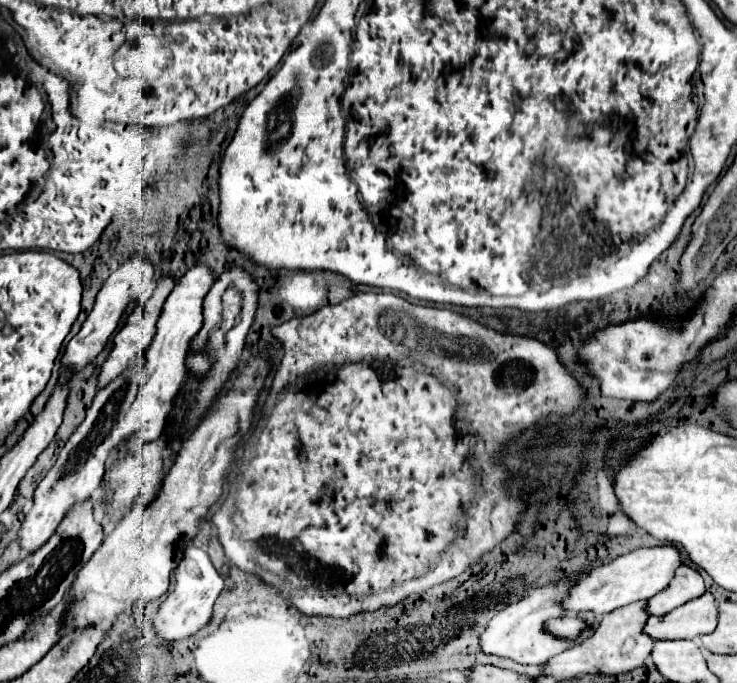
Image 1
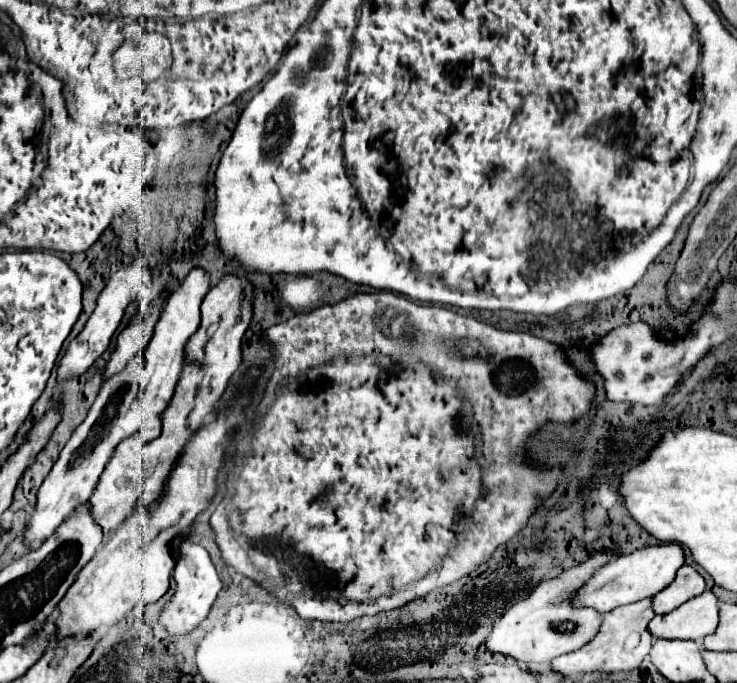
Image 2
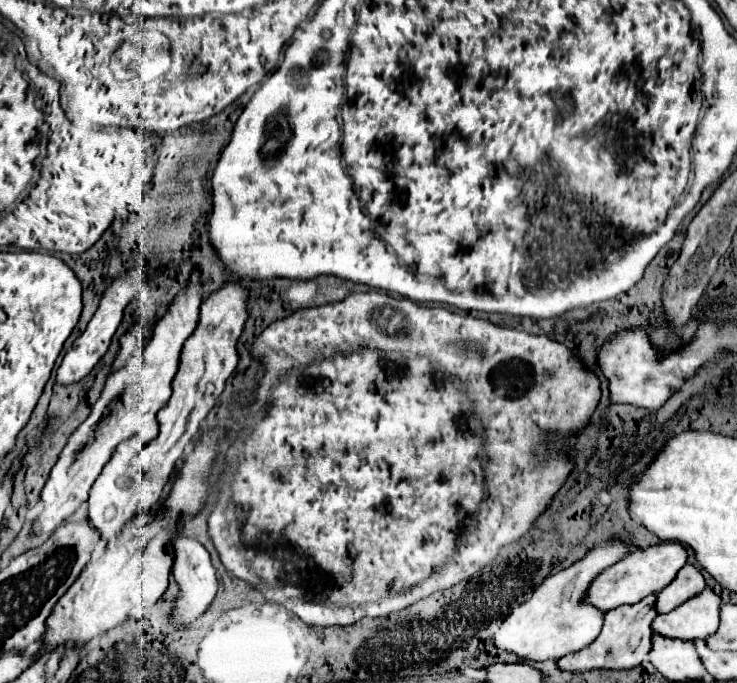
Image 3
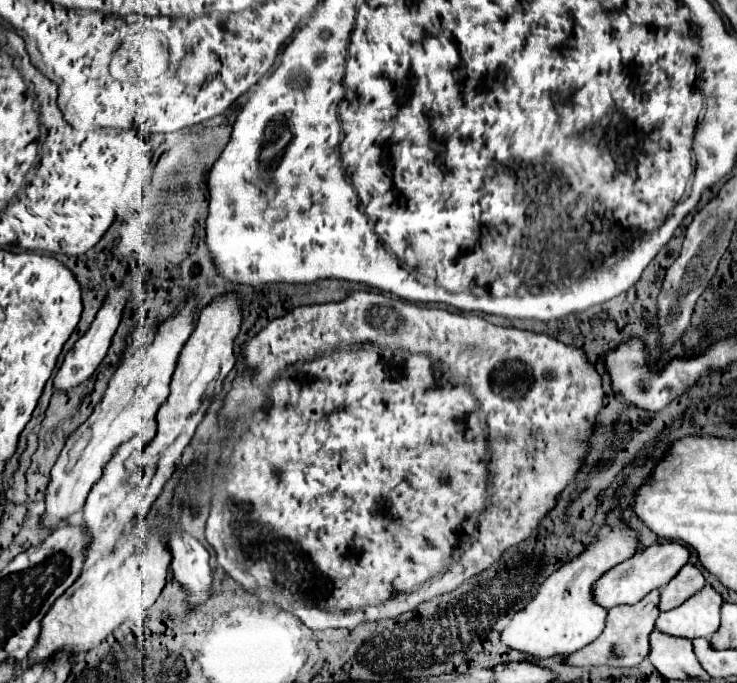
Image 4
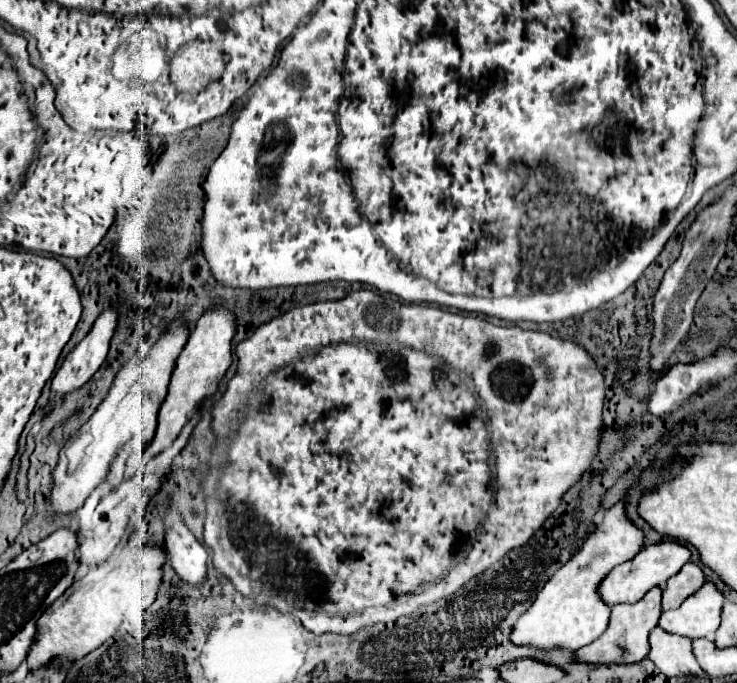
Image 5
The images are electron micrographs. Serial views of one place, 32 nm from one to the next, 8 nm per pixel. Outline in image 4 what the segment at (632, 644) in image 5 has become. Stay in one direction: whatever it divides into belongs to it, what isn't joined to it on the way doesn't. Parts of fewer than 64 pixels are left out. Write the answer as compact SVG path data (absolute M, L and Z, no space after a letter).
M652 590L648 596L644 596L638 604L622 604L616 606L608 612L608 622L604 632L600 634L600 638L588 646L584 646L582 650L574 652L568 656L568 664L572 666L634 666L638 662L642 662L648 652L650 652L650 644L648 644L648 636L654 630L656 624L656 616L660 614L658 608L660 602L660 590Z

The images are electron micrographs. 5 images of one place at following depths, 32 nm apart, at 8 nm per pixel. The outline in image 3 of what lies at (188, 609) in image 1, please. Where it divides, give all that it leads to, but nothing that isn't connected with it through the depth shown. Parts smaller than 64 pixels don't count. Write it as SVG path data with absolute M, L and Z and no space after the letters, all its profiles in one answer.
M174 534L172 546L174 546L172 574L180 586L180 598L176 600L176 612L172 614L172 618L182 624L188 624L194 618L198 618L206 610L206 606L212 602L212 598L216 594L216 570L210 564L208 550L198 540L180 538L178 534Z

